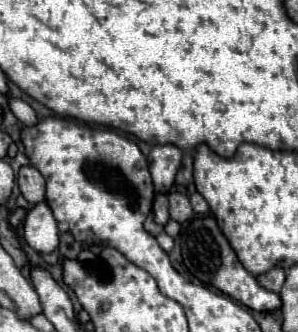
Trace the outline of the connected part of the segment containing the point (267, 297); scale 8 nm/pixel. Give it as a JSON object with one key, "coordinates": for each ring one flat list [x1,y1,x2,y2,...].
{"coordinates":[[206,214,206,216,194,216,192,220,182,224,180,230,180,246,182,246,182,258,186,268,206,286,214,286,216,290,228,294,230,298,238,300,240,304,244,304,250,310,256,312,272,312,276,308,280,308,280,296,274,292,268,292,264,288,258,286,256,278,242,268,242,264,238,262,232,246,228,244,228,240,224,238,224,234,220,232,216,220,212,220,214,216]]}

